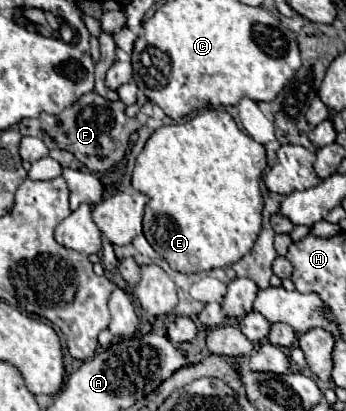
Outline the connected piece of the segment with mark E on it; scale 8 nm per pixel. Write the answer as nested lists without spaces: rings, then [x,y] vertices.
[[[208,108],[202,114],[194,116],[192,120],[184,122],[184,124],[172,124],[172,126],[158,128],[150,136],[150,140],[146,142],[144,150],[138,154],[136,166],[134,166],[134,172],[132,172],[132,186],[136,190],[140,190],[140,192],[150,196],[150,200],[146,204],[146,210],[144,210],[144,236],[146,236],[146,240],[170,264],[172,270],[178,270],[178,272],[184,272],[184,274],[208,272],[212,268],[224,268],[224,266],[230,266],[230,264],[238,262],[242,256],[246,256],[252,250],[258,234],[262,232],[262,208],[264,208],[264,200],[262,200],[258,184],[260,184],[264,168],[266,168],[266,150],[264,150],[264,146],[254,142],[254,138],[250,138],[248,134],[244,134],[236,126],[234,118],[224,108]]]

